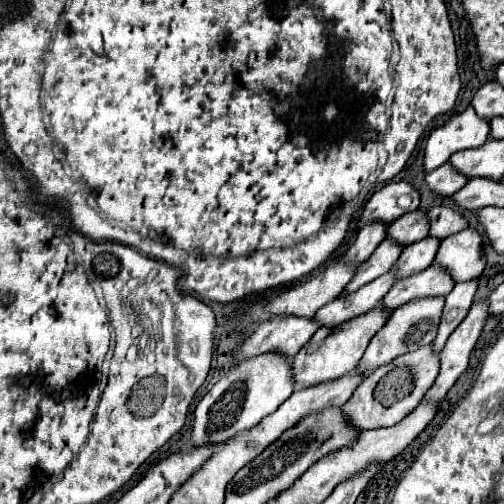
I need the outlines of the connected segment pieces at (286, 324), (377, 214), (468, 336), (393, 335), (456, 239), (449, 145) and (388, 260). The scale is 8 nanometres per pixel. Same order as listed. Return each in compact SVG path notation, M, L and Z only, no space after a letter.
M275 315L269 321L261 323L255 333L237 347L235 363L267 351L281 351L289 357L295 357L297 351L313 337L319 327L321 325L315 319L297 315Z
M407 181L387 183L377 193L373 193L371 199L367 201L367 205L361 213L359 227L369 221L391 223L397 217L401 217L403 213L415 211L419 207L419 199L421 199L421 195L411 183L407 183Z
M487 301L473 303L473 307L469 309L469 315L451 333L445 349L439 353L441 371L435 385L425 395L427 399L441 401L445 393L451 389L451 385L457 381L457 377L465 373L465 369L469 367L469 357L477 345L477 339L485 327L487 317L489 317Z
M425 297L425 299L413 299L405 305L401 305L399 309L393 311L391 319L387 321L387 325L371 339L363 359L359 361L359 369L361 371L373 371L375 367L389 363L391 359L407 353L407 351L415 351L423 345L429 345L439 329L439 321L441 321L441 313L443 313L443 305L445 299L443 297Z
M467 227L441 241L435 263L443 265L455 281L469 281L483 273L485 251L479 231Z
M469 105L463 113L451 115L451 119L433 129L425 147L425 171L449 161L457 151L479 147L489 139L489 121L479 117Z
M391 237L385 239L385 241L377 247L377 251L375 251L367 261L363 261L363 263L357 267L355 279L347 285L345 291L347 291L347 293L357 291L361 285L365 285L365 283L377 279L379 275L387 273L387 271L395 265L395 261L399 259L401 251L403 251L403 245L401 245L401 243L397 243L397 241L391 239Z

